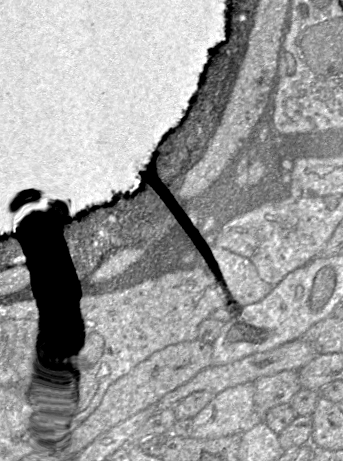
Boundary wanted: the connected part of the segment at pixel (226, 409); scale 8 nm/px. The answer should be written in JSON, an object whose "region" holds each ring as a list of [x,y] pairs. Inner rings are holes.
{"region":[[[248,382],[227,388],[215,395],[215,397],[192,418],[193,426],[191,437],[197,439],[209,439],[238,434],[250,430],[262,422],[262,416],[258,414],[254,404],[255,386]]]}

